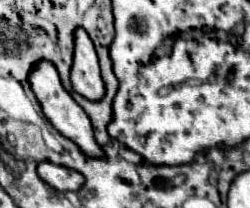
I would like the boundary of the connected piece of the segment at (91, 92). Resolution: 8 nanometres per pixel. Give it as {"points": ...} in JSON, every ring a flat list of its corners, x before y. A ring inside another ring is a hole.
{"points":[[83,28,75,30,75,58,71,66,71,86,77,94,93,102,101,100,105,94,105,84,101,80,95,48]]}

